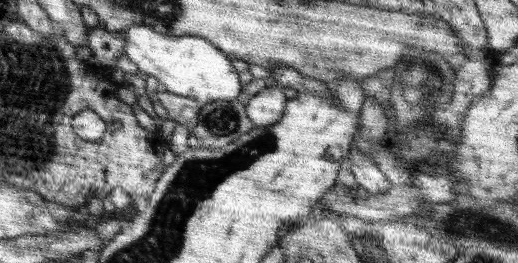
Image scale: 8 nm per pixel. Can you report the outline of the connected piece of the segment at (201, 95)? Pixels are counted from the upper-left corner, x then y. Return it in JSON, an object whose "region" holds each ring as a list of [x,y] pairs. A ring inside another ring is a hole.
{"region":[[[143,25],[121,32],[125,38],[124,54],[139,68],[139,71],[155,76],[162,89],[179,96],[194,98],[201,105],[215,100],[233,100],[239,96],[239,74],[227,60],[222,49],[209,40],[194,35],[165,36],[154,28]]]}

